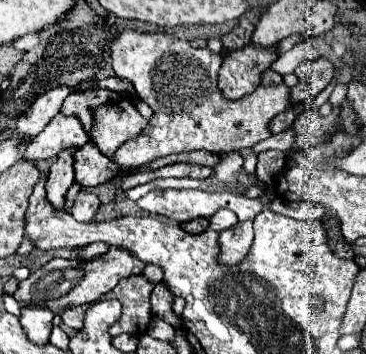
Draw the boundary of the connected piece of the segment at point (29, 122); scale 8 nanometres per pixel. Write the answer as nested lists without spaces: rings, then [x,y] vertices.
[[[57,87],[51,89],[47,93],[43,93],[41,97],[35,99],[35,103],[19,117],[17,121],[17,137],[19,139],[33,139],[35,135],[39,135],[47,123],[59,113],[63,99],[71,93],[69,87]]]

